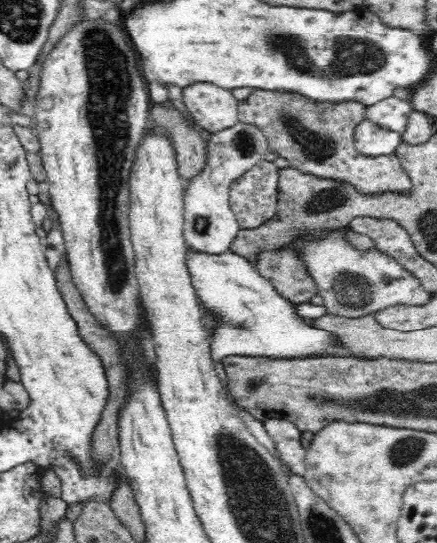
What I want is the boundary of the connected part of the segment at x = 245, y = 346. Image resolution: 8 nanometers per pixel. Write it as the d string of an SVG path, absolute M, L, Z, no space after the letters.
M188 248L186 267L190 272L192 287L202 307L211 312L218 321L218 327L212 334L211 358L213 362L221 361L229 356L268 357L270 359L303 359L324 356L336 356L338 349L336 337L330 331L318 330L312 327L308 318L302 318L296 313L296 306L276 292L272 283L263 278L254 263L234 251L222 254L208 254Z

